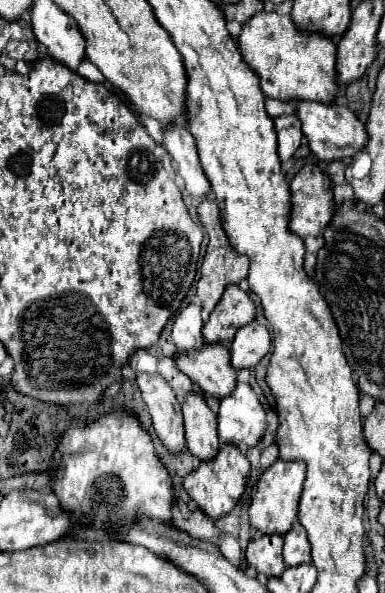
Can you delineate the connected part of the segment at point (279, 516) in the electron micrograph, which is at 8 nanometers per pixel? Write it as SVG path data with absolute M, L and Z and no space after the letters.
M277 459L269 469L265 469L257 483L257 489L253 493L253 501L249 507L251 527L257 529L259 533L267 533L267 535L271 535L271 533L285 535L297 517L297 505L299 505L303 481L305 481L303 461Z

